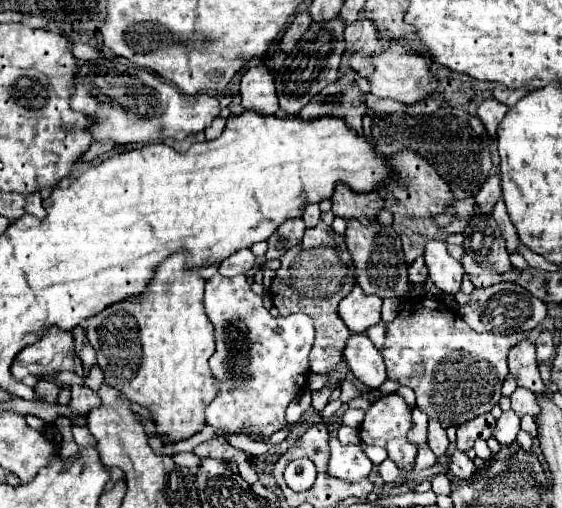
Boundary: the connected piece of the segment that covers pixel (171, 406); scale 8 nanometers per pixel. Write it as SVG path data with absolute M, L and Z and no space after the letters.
M177 252L157 268L149 290L137 302L125 300L113 304L87 320L87 338L97 352L97 366L103 370L105 382L121 390L121 398L147 408L155 422L155 432L167 442L179 442L201 432L205 426L205 408L219 394L219 386L207 364L215 352L215 330L203 308L203 286L205 280L197 276L197 270L187 270L185 256Z

